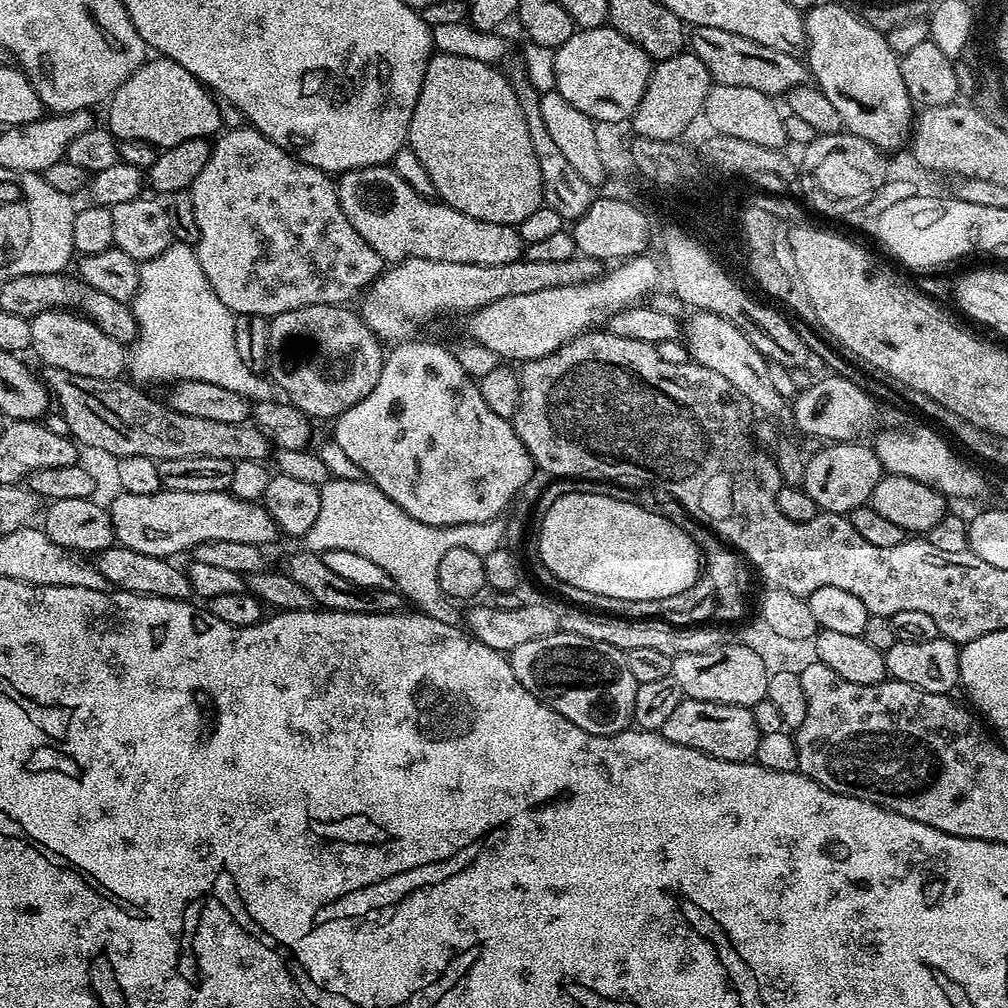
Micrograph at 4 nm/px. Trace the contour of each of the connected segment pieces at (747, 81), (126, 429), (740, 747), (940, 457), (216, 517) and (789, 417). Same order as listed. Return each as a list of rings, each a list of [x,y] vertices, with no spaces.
[[[714,26],[691,29],[690,52],[702,60],[715,83],[722,86],[750,86],[750,90],[762,90],[762,94],[773,98],[783,97],[791,88],[807,84],[810,80],[808,66],[803,59],[793,54],[782,54],[782,50],[770,50],[770,46],[758,46],[758,42],[750,42],[750,38],[742,38],[738,34],[730,34],[730,30],[718,30]]]
[[[50,367],[43,371],[42,379],[49,393],[55,403],[60,403],[59,415],[66,418],[72,439],[85,449],[97,448],[109,452],[112,458],[141,456],[157,462],[170,458],[226,458],[233,462],[269,459],[270,441],[255,423],[213,422],[211,418],[182,414],[169,408],[163,399],[147,396],[143,387],[124,378],[86,378]]]
[[[687,698],[681,699],[680,705],[670,713],[670,718],[666,718],[659,733],[678,746],[690,746],[694,750],[735,764],[751,761],[755,757],[760,737],[758,726],[754,724],[752,709]]]
[[[924,427],[928,428],[882,429],[874,441],[881,469],[893,476],[914,478],[930,486],[935,492],[941,492],[946,498],[957,496],[960,500],[972,500],[975,496],[982,495],[984,492],[983,474],[978,469],[964,464],[963,458],[959,456],[961,453],[952,452],[953,445],[935,427]]]
[[[161,490],[154,494],[130,494],[121,491],[110,503],[112,525],[117,541],[123,547],[134,550],[138,554],[176,558],[179,552],[191,553],[193,548],[205,544],[208,540],[214,542],[246,542],[269,546],[278,537],[276,520],[263,506],[254,500],[243,500],[232,495],[231,491],[211,492],[210,494],[186,494],[185,492],[169,492]]]
[[[695,311],[690,320],[690,338],[688,338],[689,357],[697,364],[706,366],[716,374],[722,374],[751,407],[769,414],[784,430],[783,433],[796,432],[796,419],[793,416],[792,403],[773,387],[769,377],[769,361],[728,319],[713,312]]]

